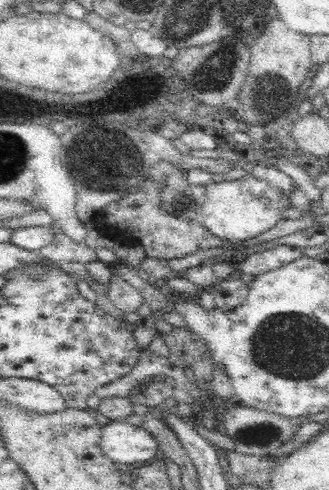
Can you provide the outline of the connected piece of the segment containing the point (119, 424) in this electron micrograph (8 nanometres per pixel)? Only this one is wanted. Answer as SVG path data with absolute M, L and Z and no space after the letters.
M113 420L101 428L101 449L106 457L119 464L136 464L154 460L159 451L158 441L141 426L130 425L125 420Z

